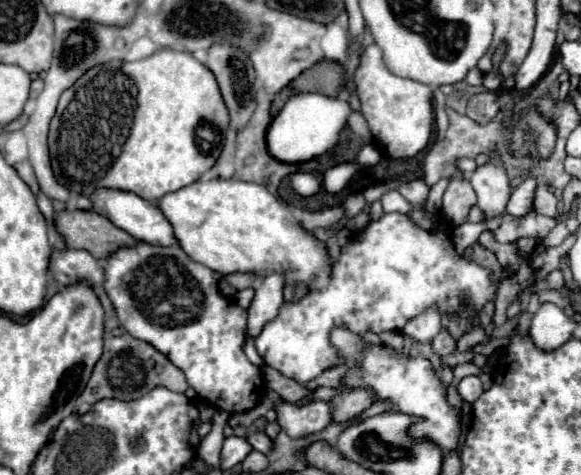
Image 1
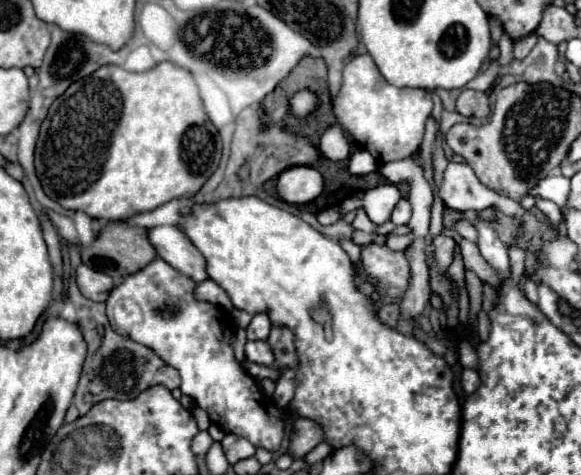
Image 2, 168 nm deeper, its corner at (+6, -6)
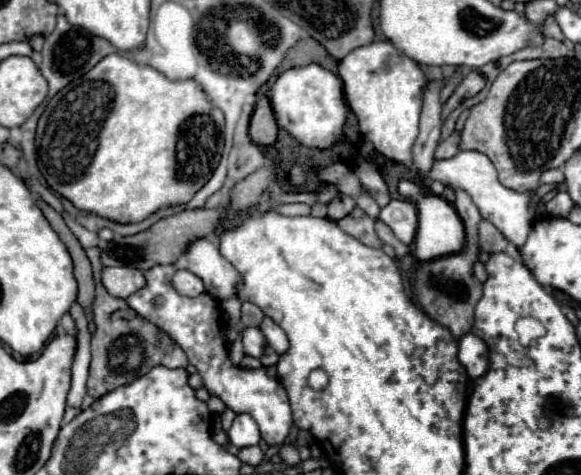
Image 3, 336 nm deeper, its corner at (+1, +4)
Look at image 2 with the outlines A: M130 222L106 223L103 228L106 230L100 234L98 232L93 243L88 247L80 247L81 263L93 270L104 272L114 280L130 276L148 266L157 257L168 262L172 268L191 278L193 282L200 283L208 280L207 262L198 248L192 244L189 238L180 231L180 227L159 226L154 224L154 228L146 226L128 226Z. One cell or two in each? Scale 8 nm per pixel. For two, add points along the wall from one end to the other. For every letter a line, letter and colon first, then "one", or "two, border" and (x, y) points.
A: two, border (148, 226), (147, 238), (158, 256)

